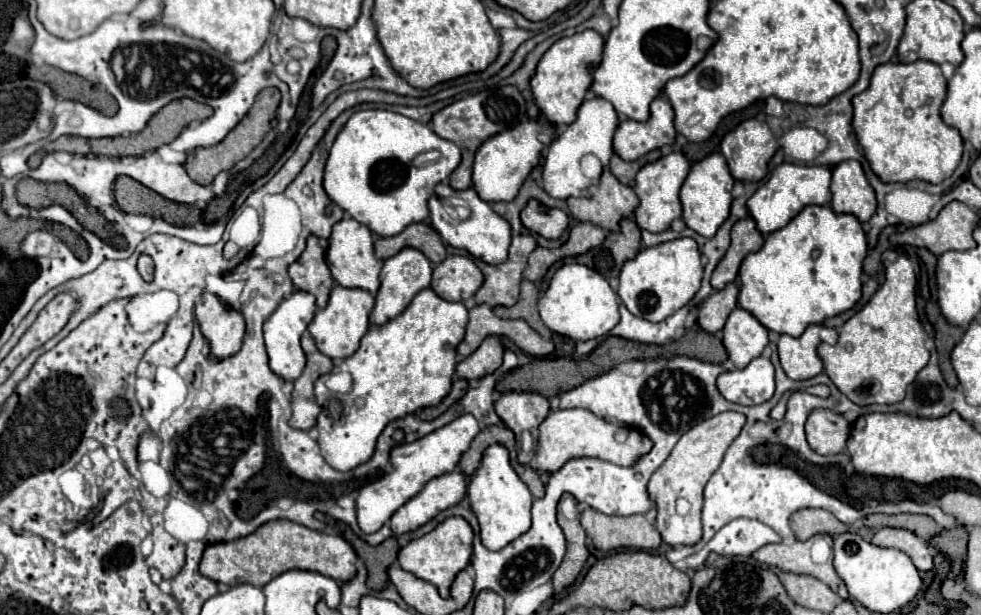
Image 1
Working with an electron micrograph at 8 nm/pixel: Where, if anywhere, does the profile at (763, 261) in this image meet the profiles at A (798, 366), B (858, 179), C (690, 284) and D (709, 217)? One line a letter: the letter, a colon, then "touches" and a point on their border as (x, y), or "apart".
A: touches (801, 334)
B: touches (848, 214)
C: apart
D: apart

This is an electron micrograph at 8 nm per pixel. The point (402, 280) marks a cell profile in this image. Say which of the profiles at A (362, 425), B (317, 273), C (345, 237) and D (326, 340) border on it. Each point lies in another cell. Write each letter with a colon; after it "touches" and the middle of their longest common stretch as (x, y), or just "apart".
A: touches (402, 311)
B: apart
C: touches (379, 278)
D: touches (371, 310)

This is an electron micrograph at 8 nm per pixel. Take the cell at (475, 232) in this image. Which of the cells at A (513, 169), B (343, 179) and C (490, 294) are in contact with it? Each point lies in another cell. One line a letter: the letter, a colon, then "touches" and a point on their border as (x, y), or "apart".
A: touches (479, 196)
B: touches (428, 207)
C: touches (499, 262)

